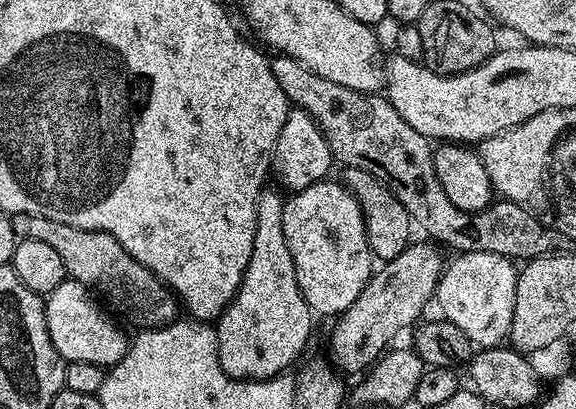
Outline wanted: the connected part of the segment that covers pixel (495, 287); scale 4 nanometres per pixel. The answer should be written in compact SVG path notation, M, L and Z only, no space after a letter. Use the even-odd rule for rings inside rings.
M462 253L454 258L450 265L448 262L444 266L441 281L437 284L435 305L441 308L440 316L446 321L455 323L455 327L459 327L459 331L463 331L463 335L467 335L467 339L471 339L474 346L500 346L509 336L511 319L515 311L518 266L510 258L494 253Z

